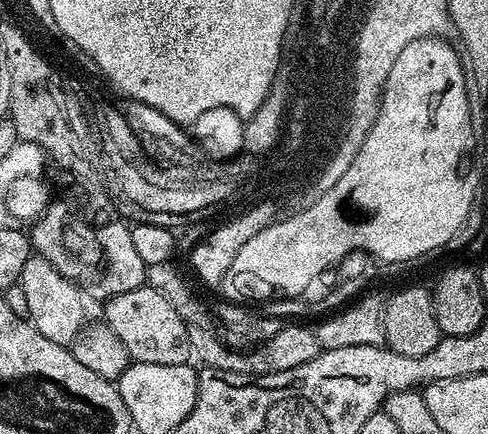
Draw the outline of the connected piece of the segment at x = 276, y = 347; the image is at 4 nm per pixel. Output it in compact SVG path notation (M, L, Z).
M310 325L283 326L272 338L265 339L256 350L247 350L244 354L239 350L230 350L214 332L211 328L187 328L192 355L196 359L199 357L203 366L221 368L221 372L237 372L248 376L289 372L289 368L301 368L301 364L309 364L309 360L313 360L321 352L317 336Z

